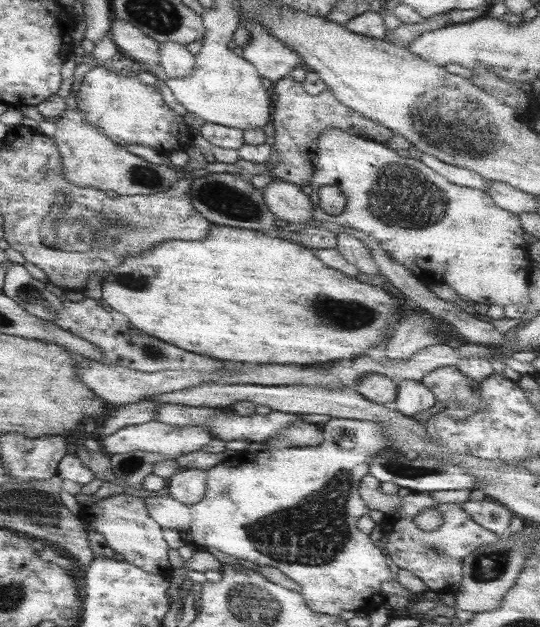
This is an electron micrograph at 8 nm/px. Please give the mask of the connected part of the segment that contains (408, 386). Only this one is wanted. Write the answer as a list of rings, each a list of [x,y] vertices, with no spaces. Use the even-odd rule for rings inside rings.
[[[405,380],[396,384],[393,407],[405,417],[426,411],[435,405],[434,395],[420,381]]]

